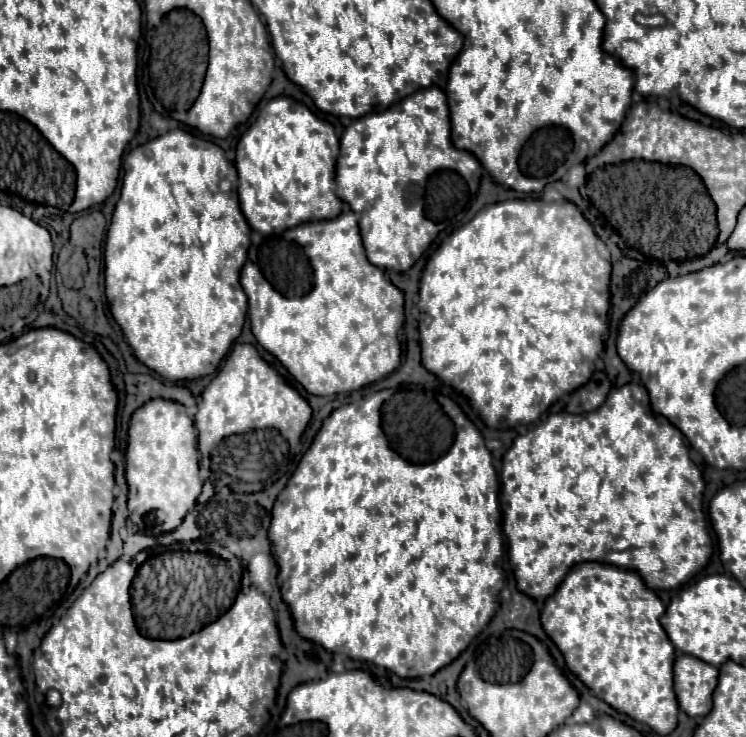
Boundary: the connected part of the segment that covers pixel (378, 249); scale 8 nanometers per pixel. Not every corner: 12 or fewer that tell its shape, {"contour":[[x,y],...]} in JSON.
{"contour":[[438,87],[343,133],[336,195],[408,271],[482,167]]}

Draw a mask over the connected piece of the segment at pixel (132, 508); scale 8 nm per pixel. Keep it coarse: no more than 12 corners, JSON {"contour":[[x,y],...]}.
{"contour":[[176,401],[130,417],[130,519],[172,533],[194,507],[196,437]]}

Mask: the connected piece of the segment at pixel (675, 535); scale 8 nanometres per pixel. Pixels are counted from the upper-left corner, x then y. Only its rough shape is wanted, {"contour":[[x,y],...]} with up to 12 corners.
{"contour":[[642,385],[504,453],[518,591],[652,591],[712,555],[702,473]]}

